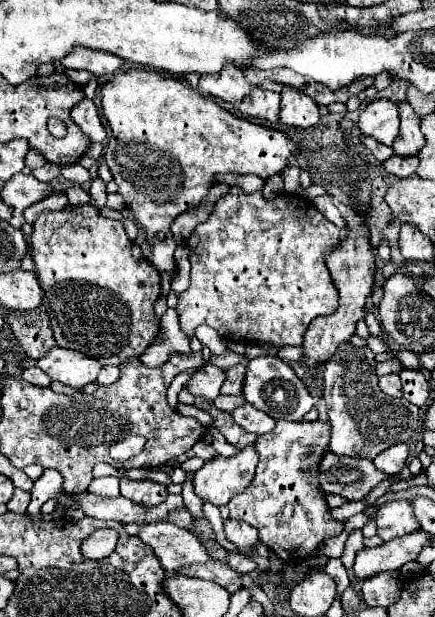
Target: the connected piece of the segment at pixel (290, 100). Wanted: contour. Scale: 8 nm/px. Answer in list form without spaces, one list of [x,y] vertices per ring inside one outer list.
[[[284,86],[282,88],[282,108],[280,122],[296,128],[310,128],[320,120],[318,104],[304,92]]]

